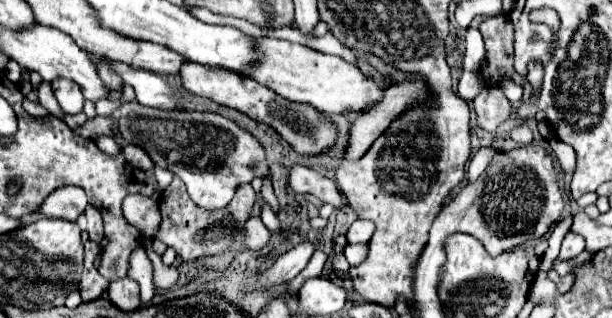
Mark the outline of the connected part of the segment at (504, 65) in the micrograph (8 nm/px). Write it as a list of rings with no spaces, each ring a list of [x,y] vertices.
[[[507,16],[487,18],[479,24],[479,30],[485,40],[485,60],[481,64],[481,74],[487,86],[497,86],[503,74],[509,74],[519,86],[525,82],[513,70],[513,25]]]

